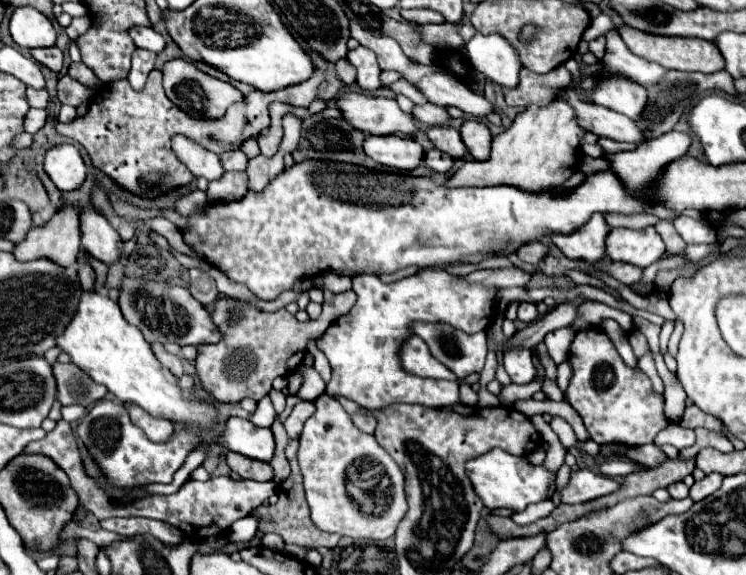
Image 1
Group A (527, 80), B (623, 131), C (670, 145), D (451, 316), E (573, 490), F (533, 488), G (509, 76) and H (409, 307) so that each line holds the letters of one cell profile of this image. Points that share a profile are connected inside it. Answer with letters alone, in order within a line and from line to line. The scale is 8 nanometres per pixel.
A
B
C
D H
E
F
G

